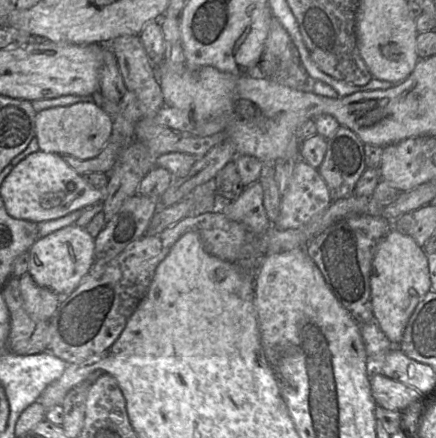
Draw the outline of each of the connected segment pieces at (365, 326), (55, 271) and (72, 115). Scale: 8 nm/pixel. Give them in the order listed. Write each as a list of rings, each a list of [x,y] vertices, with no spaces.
[[[376,321],[361,323],[360,333],[367,352],[367,367],[370,378],[370,373],[382,373],[384,358],[394,345]]]
[[[76,224],[66,226],[38,238],[29,249],[28,273],[42,287],[58,295],[69,295],[79,285],[95,261],[95,240],[86,228]]]
[[[78,102],[69,106],[41,110],[35,116],[35,138],[39,150],[70,155],[80,160],[96,157],[112,135],[112,118],[94,102]]]

